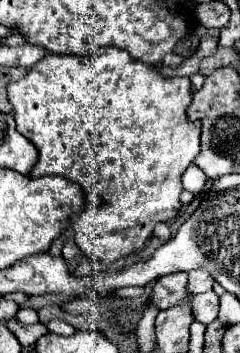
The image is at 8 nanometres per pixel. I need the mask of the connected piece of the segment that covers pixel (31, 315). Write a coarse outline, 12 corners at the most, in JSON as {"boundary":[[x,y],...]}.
{"boundary":[[22,307],[16,319],[24,325],[38,323],[38,313],[32,307]]}

